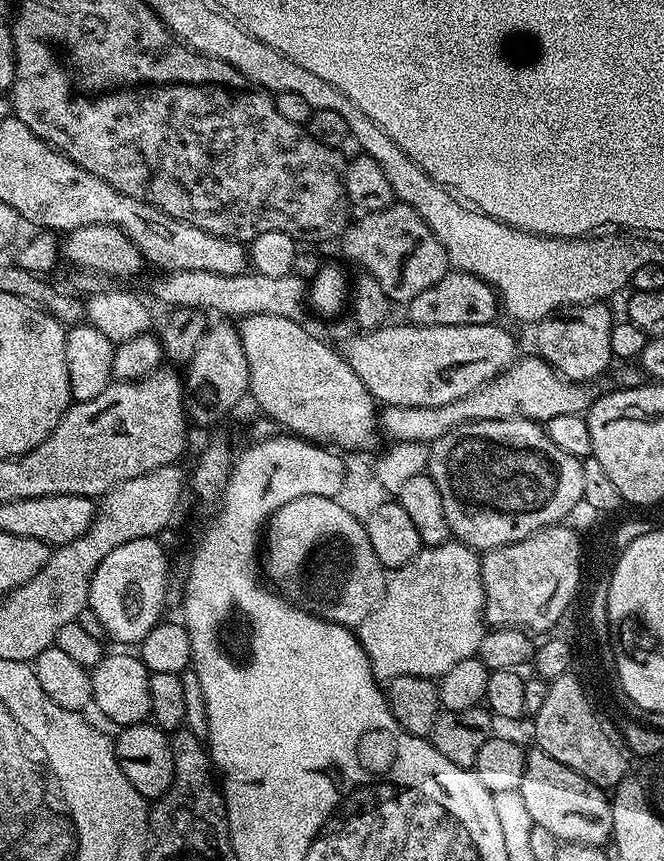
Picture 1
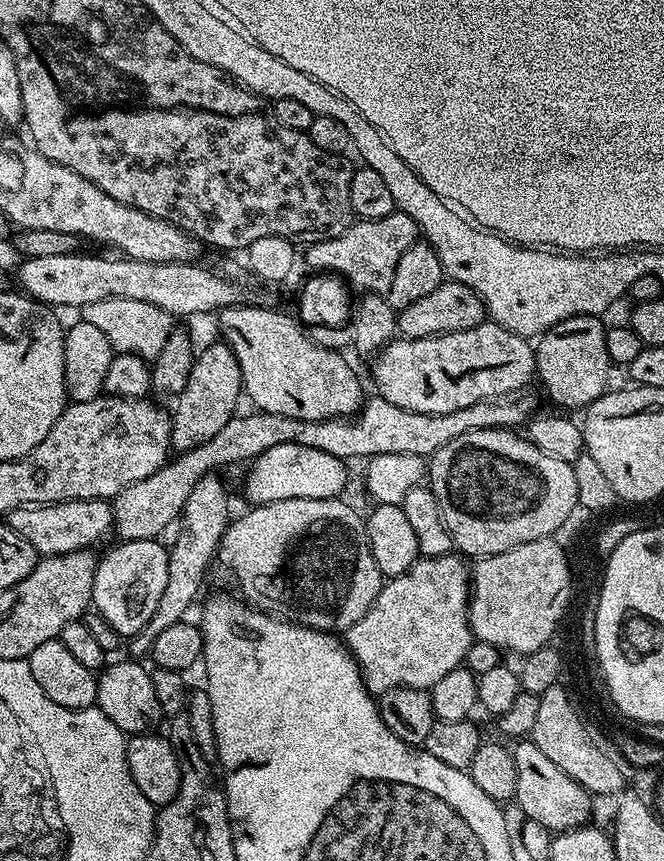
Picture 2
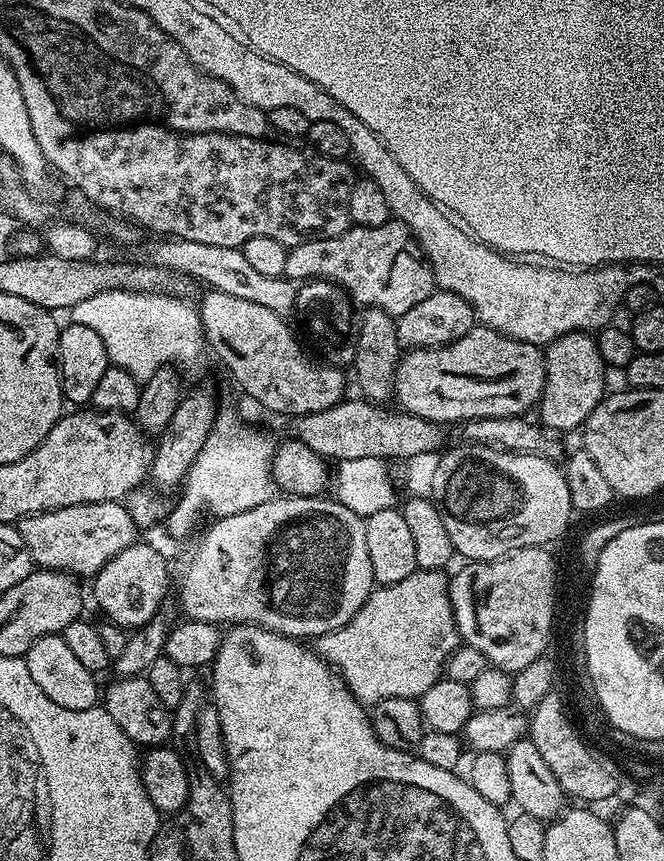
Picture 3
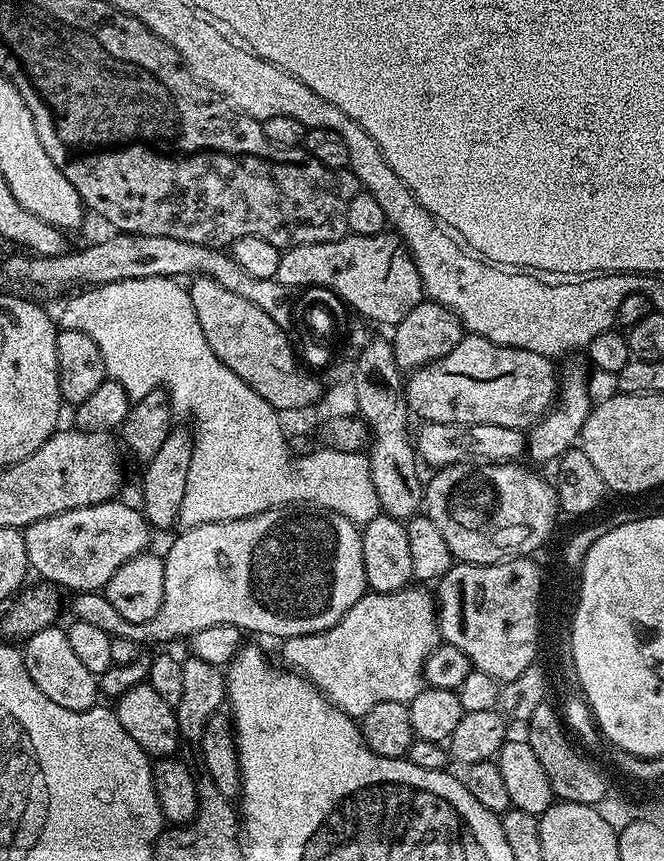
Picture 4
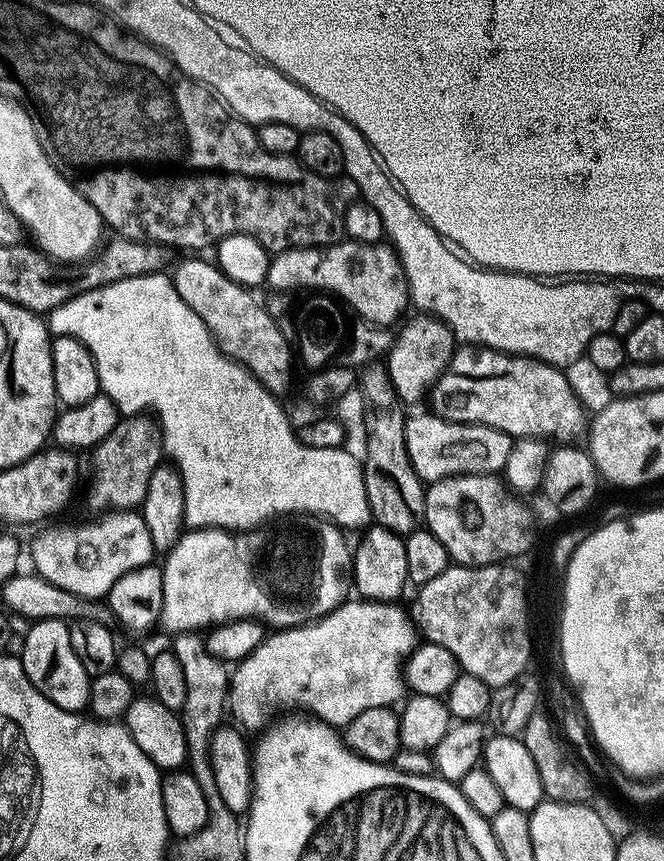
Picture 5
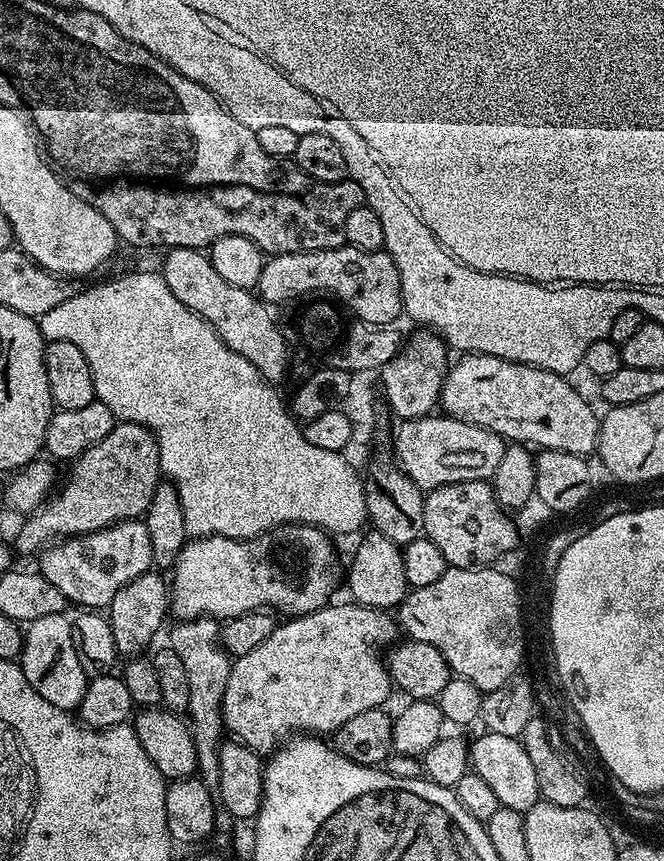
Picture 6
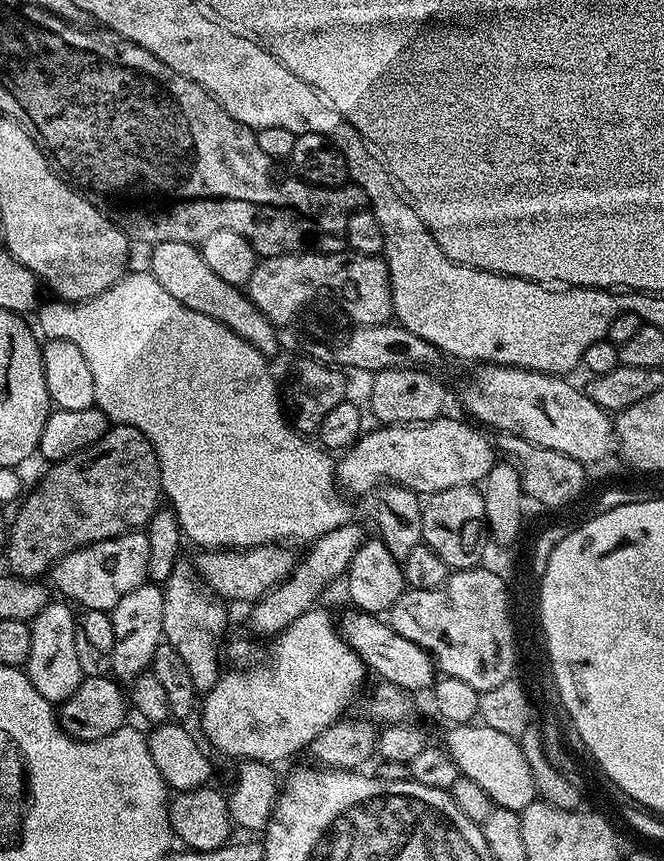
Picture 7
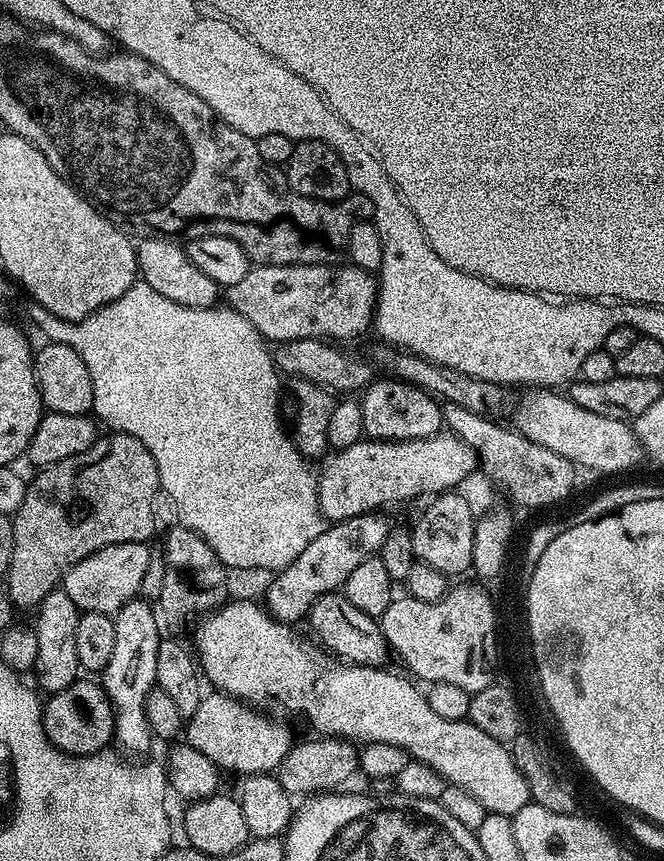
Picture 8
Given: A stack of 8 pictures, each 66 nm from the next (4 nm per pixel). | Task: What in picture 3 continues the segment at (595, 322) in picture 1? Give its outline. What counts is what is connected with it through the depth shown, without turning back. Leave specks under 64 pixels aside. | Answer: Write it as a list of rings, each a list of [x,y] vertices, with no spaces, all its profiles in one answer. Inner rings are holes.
[[[571,332],[565,336],[559,336],[551,344],[543,349],[544,365],[546,366],[546,382],[544,383],[544,393],[540,396],[538,405],[539,423],[545,428],[557,433],[572,432],[579,429],[590,418],[592,411],[597,408],[606,395],[604,389],[604,372],[606,365],[602,354],[598,354],[596,338],[592,332]]]

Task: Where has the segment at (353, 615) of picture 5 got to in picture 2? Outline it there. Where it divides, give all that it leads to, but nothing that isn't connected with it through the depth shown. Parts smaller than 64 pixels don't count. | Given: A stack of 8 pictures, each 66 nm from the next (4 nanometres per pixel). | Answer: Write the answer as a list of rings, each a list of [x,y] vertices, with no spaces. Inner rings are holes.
[[[459,555],[426,556],[412,563],[410,570],[391,577],[380,589],[370,610],[354,626],[346,630],[346,643],[369,692],[379,694],[395,688],[423,688],[431,690],[450,670],[467,661],[474,639],[468,621],[470,599],[470,568]]]

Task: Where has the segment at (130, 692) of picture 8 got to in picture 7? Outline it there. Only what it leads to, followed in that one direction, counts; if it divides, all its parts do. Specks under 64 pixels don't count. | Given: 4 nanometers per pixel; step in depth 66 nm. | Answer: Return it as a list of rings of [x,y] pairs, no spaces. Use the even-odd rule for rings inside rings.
[[[145,582],[139,584],[130,594],[126,594],[110,613],[114,626],[114,650],[112,651],[111,675],[120,682],[131,682],[149,671],[154,650],[162,642],[164,623],[164,589],[159,584]]]

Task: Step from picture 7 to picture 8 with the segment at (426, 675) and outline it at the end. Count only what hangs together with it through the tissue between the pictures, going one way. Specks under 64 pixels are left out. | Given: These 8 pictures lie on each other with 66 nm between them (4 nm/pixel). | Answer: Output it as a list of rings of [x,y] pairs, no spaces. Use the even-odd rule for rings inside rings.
[[[339,591],[328,592],[315,600],[306,617],[306,624],[312,627],[311,635],[333,657],[341,661],[361,664],[364,668],[378,668],[389,663],[387,660],[388,656],[390,657],[390,649],[384,643],[379,619],[370,614],[362,614],[362,610],[358,610],[358,606],[351,604]]]

